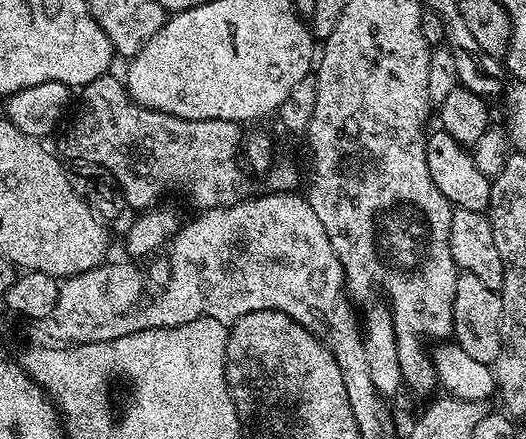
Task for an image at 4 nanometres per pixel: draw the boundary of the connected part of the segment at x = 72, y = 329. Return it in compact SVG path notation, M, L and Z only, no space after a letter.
M270 191L267 197L254 197L251 201L239 200L237 205L228 205L224 209L207 209L195 221L190 221L181 226L178 232L170 238L166 257L161 257L161 252L155 251L143 256L135 265L110 265L103 263L89 269L86 273L78 273L75 277L67 277L58 286L58 298L52 324L54 324L53 340L58 343L83 345L84 343L100 343L120 339L120 335L132 335L132 331L148 331L156 327L176 327L188 323L186 309L251 309L264 311L275 309L285 313L288 309L346 309L346 304L351 301L346 288L346 272L338 258L338 250L332 247L330 237L324 231L324 223L316 219L316 211L306 201L305 196L294 191Z

